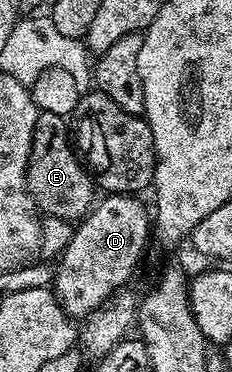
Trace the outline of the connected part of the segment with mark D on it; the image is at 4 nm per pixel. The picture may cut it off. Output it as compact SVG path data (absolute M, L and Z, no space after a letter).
M110 193L105 198L85 216L84 223L90 227L79 226L57 260L58 272L54 275L52 290L67 315L75 321L85 320L105 307L129 284L126 282L133 277L146 251L146 238L152 235L151 208L146 208L137 194Z

